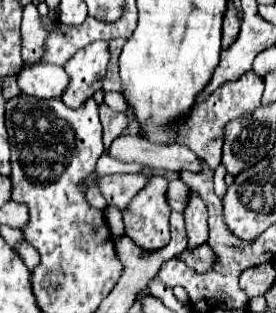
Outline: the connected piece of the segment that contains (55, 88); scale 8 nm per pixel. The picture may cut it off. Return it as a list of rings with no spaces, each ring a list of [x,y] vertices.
[[[49,63],[39,67],[23,67],[17,77],[21,91],[37,99],[59,99],[69,83],[69,75],[65,73],[65,69]]]

